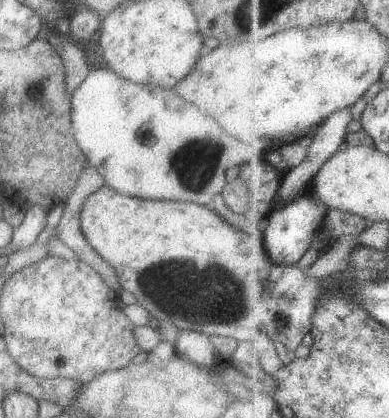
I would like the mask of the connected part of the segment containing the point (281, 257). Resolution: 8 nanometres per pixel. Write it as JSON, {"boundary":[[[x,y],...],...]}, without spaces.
{"boundary":[[[311,189],[306,190],[302,195],[294,197],[292,201],[280,205],[278,209],[271,211],[264,216],[264,243],[268,249],[268,255],[274,263],[290,267],[302,259],[302,255],[308,251],[312,239],[320,231],[324,231],[326,217],[329,207]]]}

